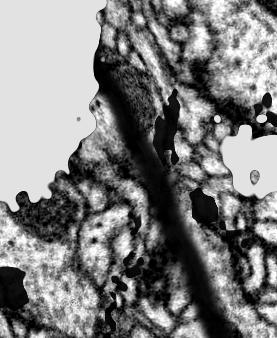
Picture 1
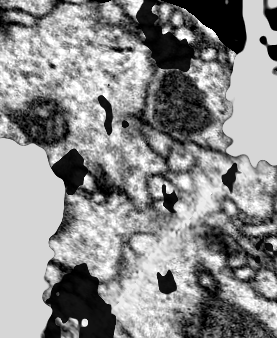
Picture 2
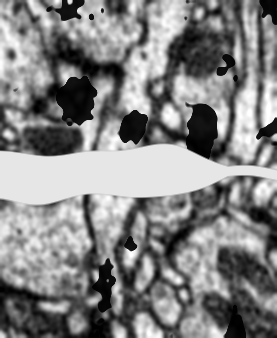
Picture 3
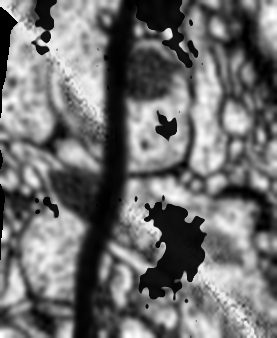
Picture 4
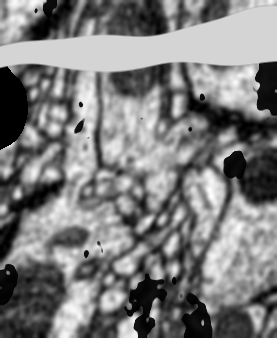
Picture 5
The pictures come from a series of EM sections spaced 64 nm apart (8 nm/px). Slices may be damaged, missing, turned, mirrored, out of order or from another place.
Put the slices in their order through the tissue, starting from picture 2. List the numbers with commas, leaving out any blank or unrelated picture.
2, 1, 5, 4, 3

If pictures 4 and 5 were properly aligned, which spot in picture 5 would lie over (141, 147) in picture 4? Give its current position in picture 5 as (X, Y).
(133, 149)

